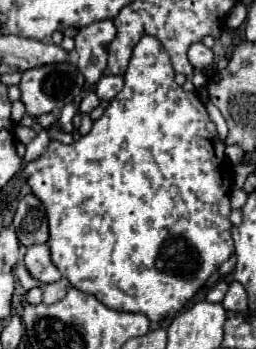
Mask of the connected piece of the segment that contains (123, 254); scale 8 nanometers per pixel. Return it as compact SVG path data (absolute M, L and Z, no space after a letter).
M145 35L135 45L123 79L125 79L123 91L115 99L109 101L103 117L99 117L93 123L93 127L87 135L81 135L71 145L65 145L61 141L51 141L45 155L27 163L23 171L25 171L27 185L31 187L33 195L37 195L37 199L45 205L47 221L49 221L47 245L51 249L51 261L61 271L61 275L65 279L69 279L69 283L75 289L97 297L103 305L107 305L115 311L143 313L143 315L149 317L151 323L159 323L161 319L177 315L187 305L187 301L191 301L191 297L205 285L209 275L213 271L217 271L219 265L235 253L233 239L231 239L231 227L233 225L229 221L231 207L229 207L229 193L227 193L231 189L231 177L229 177L229 171L227 171L225 145L217 137L215 123L209 119L207 109L201 103L199 95L195 91L187 93L187 91L183 91L183 87L179 87L175 83L175 71L173 71L171 59L169 59L167 51L163 49L163 45L157 37Z

